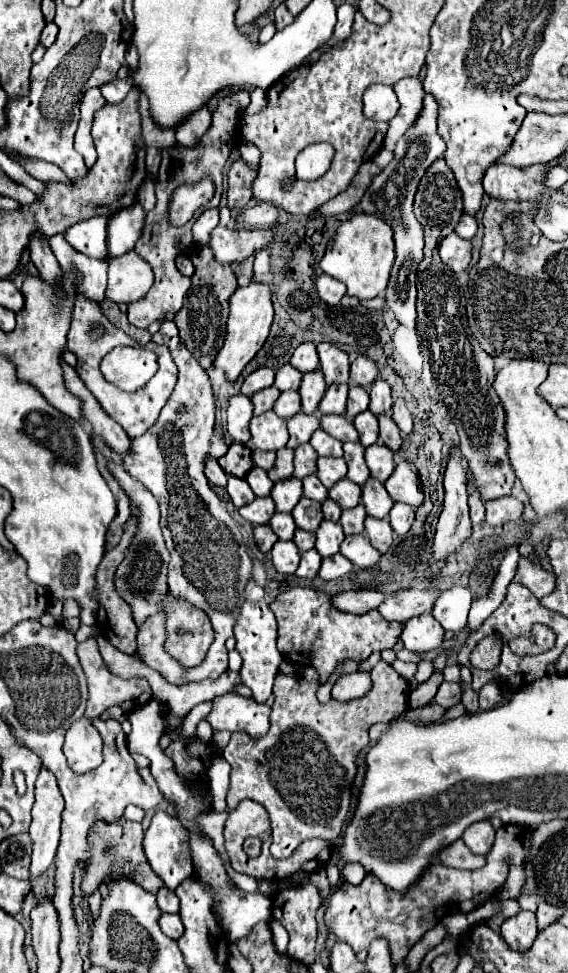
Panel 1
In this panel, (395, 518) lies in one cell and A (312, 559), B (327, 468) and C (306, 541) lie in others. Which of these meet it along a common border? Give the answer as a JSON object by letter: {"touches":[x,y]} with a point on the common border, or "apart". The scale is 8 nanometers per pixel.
{"A":"apart","B":"apart","C":"apart"}

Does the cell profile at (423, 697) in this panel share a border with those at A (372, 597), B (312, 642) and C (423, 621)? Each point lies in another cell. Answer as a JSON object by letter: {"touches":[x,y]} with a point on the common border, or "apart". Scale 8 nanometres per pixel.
{"A":"apart","B":"apart","C":"apart"}

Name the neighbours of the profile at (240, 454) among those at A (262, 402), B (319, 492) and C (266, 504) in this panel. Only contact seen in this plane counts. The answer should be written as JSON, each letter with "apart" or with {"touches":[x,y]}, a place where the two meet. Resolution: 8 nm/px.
{"A":"apart","B":"apart","C":"apart"}

